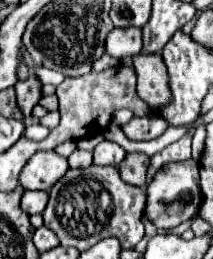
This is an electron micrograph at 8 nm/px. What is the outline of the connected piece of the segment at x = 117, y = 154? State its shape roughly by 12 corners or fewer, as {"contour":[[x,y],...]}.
{"contour":[[116,142],[94,148],[94,164],[118,166],[126,152]]}

